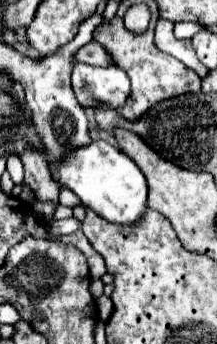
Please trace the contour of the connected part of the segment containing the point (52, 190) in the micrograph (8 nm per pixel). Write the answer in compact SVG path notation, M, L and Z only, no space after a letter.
M24 151L20 159L24 163L24 181L32 187L36 199L58 205L60 187L52 181L44 155L36 151Z

